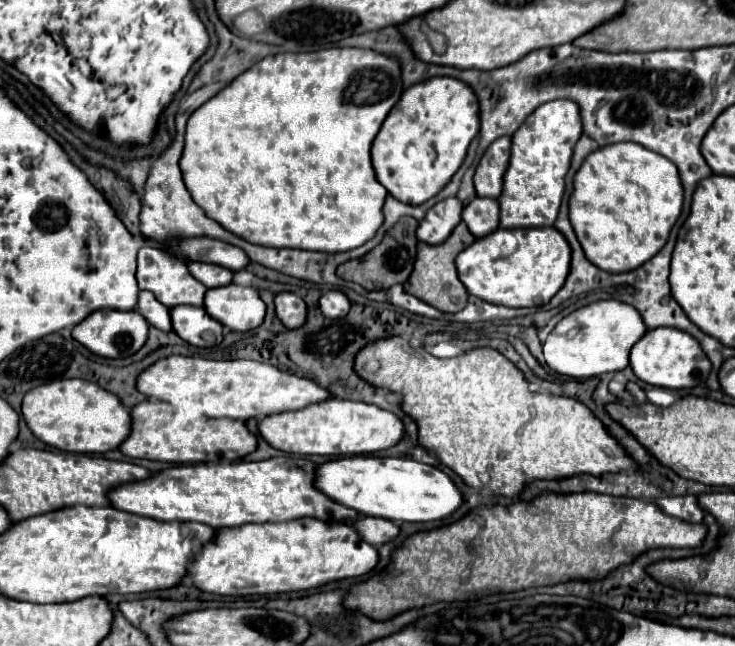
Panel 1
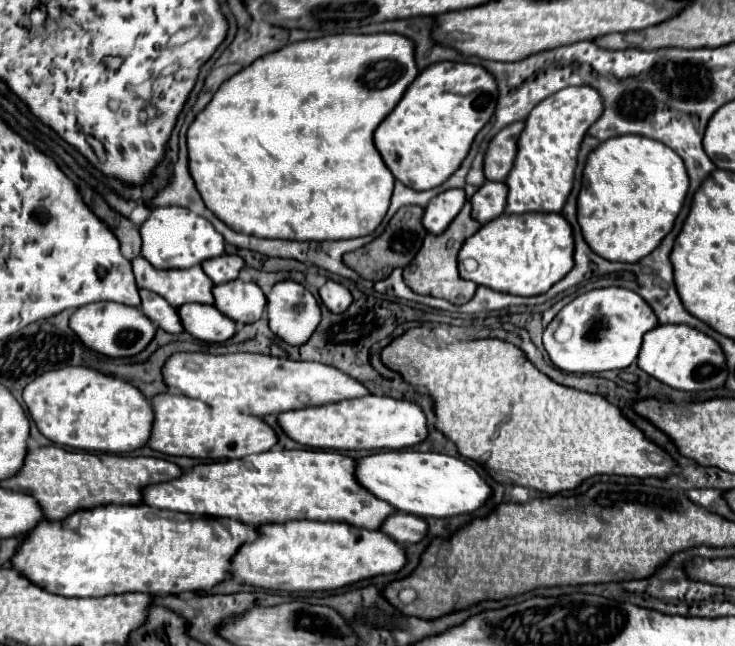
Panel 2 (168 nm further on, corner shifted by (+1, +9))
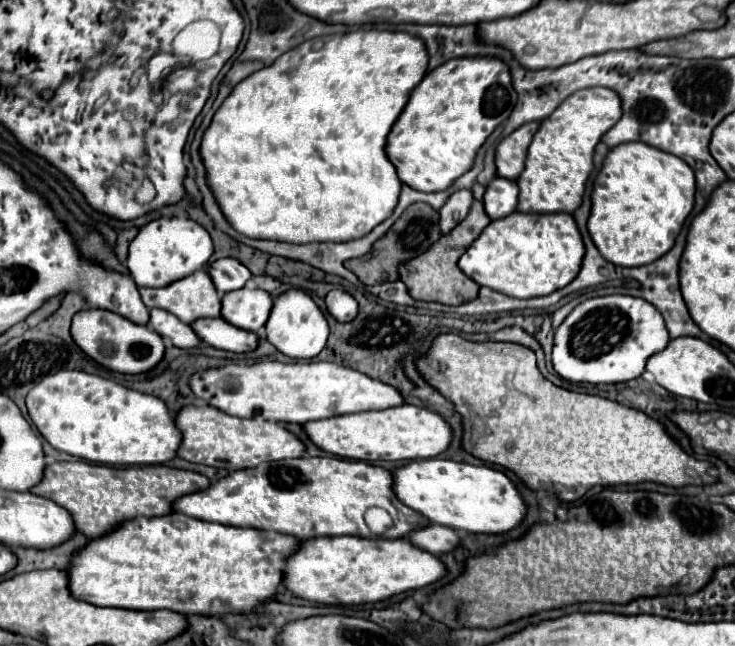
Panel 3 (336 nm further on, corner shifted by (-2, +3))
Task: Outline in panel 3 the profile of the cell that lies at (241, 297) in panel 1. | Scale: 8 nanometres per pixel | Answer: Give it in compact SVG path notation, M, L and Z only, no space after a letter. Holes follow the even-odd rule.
M241 288L241 290L227 292L223 296L221 316L237 328L257 332L259 328L265 326L271 306L273 306L273 300L269 292Z

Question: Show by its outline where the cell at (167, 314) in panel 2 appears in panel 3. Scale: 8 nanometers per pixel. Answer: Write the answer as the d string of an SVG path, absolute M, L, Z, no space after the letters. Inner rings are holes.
M161 308L151 310L149 326L159 336L163 336L169 344L173 344L177 348L193 348L199 344L199 336L191 330L189 324L181 324L181 320L177 320L177 316L173 316L171 312L165 312Z

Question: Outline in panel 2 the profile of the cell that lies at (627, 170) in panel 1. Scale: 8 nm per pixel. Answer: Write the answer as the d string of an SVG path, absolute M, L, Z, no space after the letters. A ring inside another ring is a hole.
M614 136L590 152L578 194L578 224L588 246L614 262L638 262L672 230L688 192L682 158L646 136Z

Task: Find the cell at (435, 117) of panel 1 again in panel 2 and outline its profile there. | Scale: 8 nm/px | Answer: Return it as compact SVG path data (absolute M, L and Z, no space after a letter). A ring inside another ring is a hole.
M436 62L416 76L398 106L382 120L374 144L398 182L414 190L432 190L460 168L496 104L498 84L486 68L468 62Z

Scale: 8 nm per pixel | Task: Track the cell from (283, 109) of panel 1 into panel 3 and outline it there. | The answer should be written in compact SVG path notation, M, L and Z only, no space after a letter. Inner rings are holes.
M355 30L345 34L321 36L303 42L301 46L285 52L279 56L271 66L261 68L257 74L247 76L233 88L233 92L225 98L225 102L215 112L209 128L201 140L201 160L207 172L207 184L227 218L227 222L237 228L239 234L249 238L263 238L263 240L277 240L277 242L291 242L291 244L309 244L309 242L345 242L367 236L377 224L387 220L397 206L397 198L401 192L401 180L397 178L395 166L389 162L385 154L387 134L405 108L411 90L421 82L427 72L427 50L423 40L407 32L389 32L389 30Z

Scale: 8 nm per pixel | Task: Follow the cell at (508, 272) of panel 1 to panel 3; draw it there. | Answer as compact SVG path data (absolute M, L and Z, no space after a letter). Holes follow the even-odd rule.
M513 212L493 220L459 258L459 268L479 286L513 298L547 296L567 286L581 268L585 248L573 216L533 216Z

